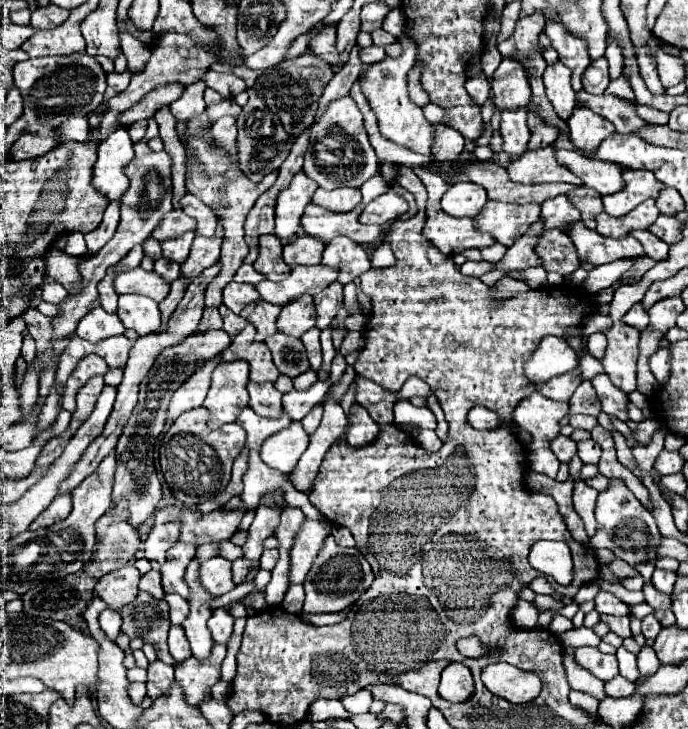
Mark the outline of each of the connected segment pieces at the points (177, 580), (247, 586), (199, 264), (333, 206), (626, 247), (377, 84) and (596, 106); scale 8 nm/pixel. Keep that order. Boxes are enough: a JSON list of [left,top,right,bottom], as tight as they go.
[[153,544,195,598],[213,582,253,608],[181,224,223,284],[313,188,361,212],[567,222,645,266],[359,34,433,156],[577,90,647,134]]

